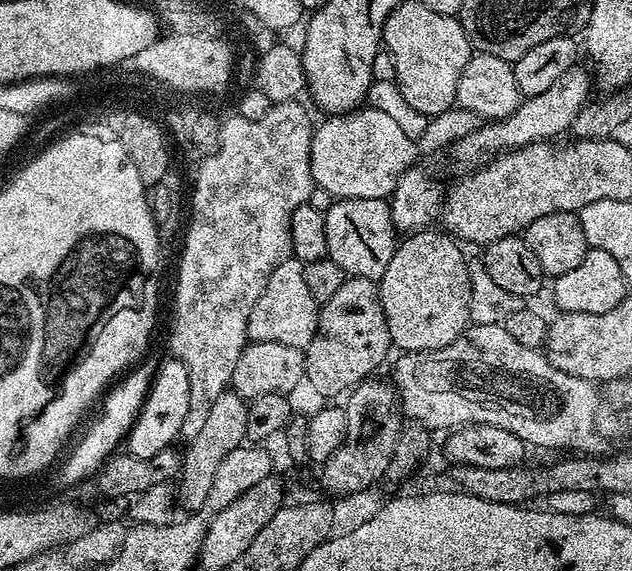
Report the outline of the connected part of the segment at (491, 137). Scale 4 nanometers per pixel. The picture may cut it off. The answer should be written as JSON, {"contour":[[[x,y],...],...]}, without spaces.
{"contour":[[[574,67],[567,70],[561,78],[555,79],[555,83],[551,83],[551,87],[547,87],[547,91],[522,100],[520,107],[511,116],[482,124],[480,129],[476,129],[471,135],[467,135],[452,146],[451,153],[454,153],[461,161],[470,161],[470,166],[481,167],[490,160],[491,155],[498,151],[523,149],[532,141],[549,141],[560,138],[557,136],[564,129],[565,132],[572,130],[574,119],[591,97],[589,94],[590,70],[581,68]]]}

